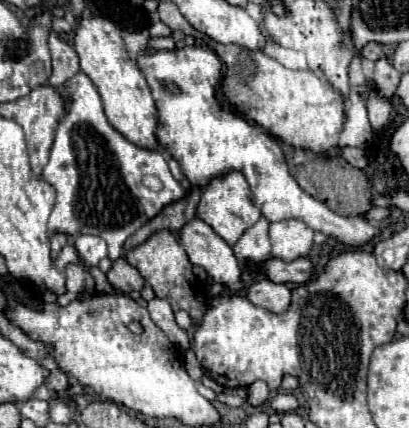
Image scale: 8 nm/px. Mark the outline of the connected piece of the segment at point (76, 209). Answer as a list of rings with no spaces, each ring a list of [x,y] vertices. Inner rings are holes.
[[[77,74],[71,80],[67,80],[63,86],[59,86],[59,94],[65,100],[65,116],[61,118],[55,140],[51,146],[51,156],[47,166],[43,168],[43,178],[55,188],[57,200],[55,208],[49,218],[49,234],[53,232],[65,232],[71,236],[79,234],[93,234],[107,242],[109,246],[109,260],[121,258],[123,246],[129,240],[131,234],[135,234],[145,222],[149,222],[163,206],[183,198],[187,190],[169,174],[163,150],[157,148],[141,148],[133,142],[129,142],[123,134],[119,134],[107,120],[101,98],[93,82],[87,74]],[[143,176],[155,176],[161,182],[161,190],[151,190],[143,184]]]

